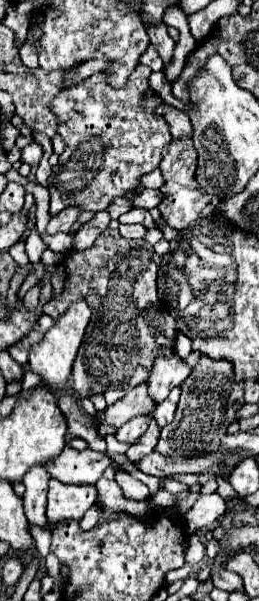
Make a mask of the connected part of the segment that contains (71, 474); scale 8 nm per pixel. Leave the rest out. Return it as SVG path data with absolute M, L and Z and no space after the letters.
M65 445L63 453L57 459L49 461L45 467L53 479L59 479L63 483L95 485L111 463L113 461L103 453L97 453L91 449L75 451L71 445Z

